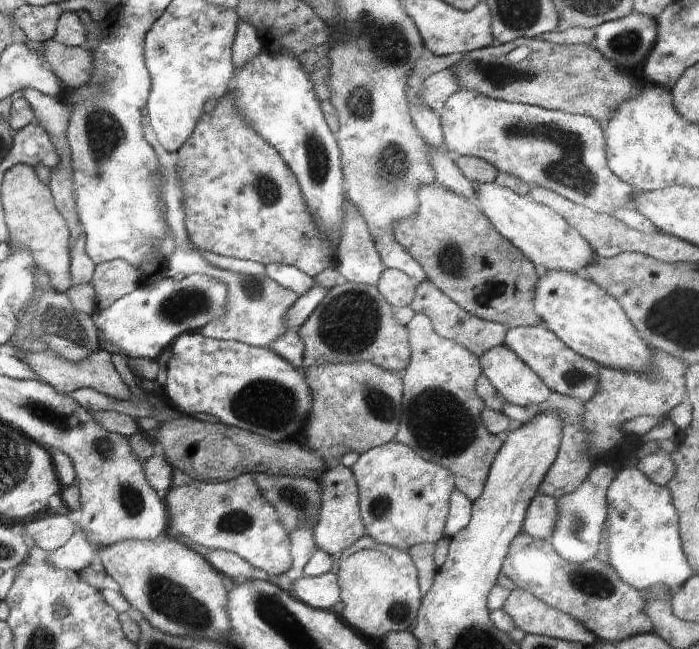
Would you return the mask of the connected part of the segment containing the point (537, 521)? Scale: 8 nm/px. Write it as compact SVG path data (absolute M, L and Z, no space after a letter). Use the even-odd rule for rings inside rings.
M538 492L528 506L523 532L532 538L551 541L557 522L557 502L552 496Z

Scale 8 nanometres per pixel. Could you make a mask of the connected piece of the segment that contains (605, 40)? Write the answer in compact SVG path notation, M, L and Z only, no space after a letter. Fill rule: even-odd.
M633 11L628 17L618 21L603 23L596 28L595 38L591 48L594 48L606 61L611 61L621 70L636 70L642 62L645 62L654 49L657 42L658 24L656 19Z

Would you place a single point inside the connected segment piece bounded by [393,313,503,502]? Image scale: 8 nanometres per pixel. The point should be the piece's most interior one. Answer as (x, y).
(440, 420)

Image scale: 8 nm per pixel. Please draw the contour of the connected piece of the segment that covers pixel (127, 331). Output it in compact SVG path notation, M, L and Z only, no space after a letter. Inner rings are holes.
M195 273L186 275L180 281L174 281L166 276L152 287L139 286L137 290L122 296L108 307L99 307L91 317L96 330L99 332L100 348L106 353L120 354L127 358L146 358L158 360L159 355L170 348L173 341L185 333L197 332L211 319L219 318L225 309L227 289L225 285L214 281L204 274Z

